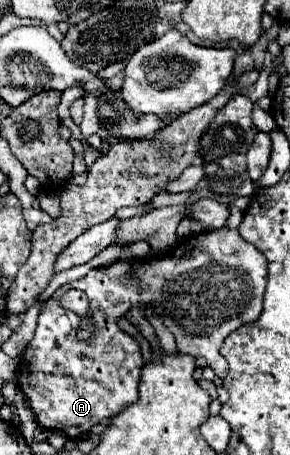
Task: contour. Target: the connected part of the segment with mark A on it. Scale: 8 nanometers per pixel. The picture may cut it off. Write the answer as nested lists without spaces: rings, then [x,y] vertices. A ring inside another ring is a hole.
[[[222,227],[186,239],[166,257],[116,261],[90,269],[86,277],[62,285],[42,305],[36,333],[20,363],[18,383],[28,397],[38,425],[60,431],[68,439],[78,439],[102,419],[138,401],[144,359],[138,343],[118,327],[118,317],[140,303],[152,305],[162,319],[168,315],[168,327],[176,337],[178,349],[194,357],[206,357],[216,377],[224,379],[228,363],[220,355],[222,341],[238,327],[254,323],[260,317],[268,279],[266,265],[268,261],[262,251],[244,241],[238,229]],[[68,289],[80,289],[88,297],[96,331],[90,341],[76,337],[80,317],[60,307],[60,297]]]

